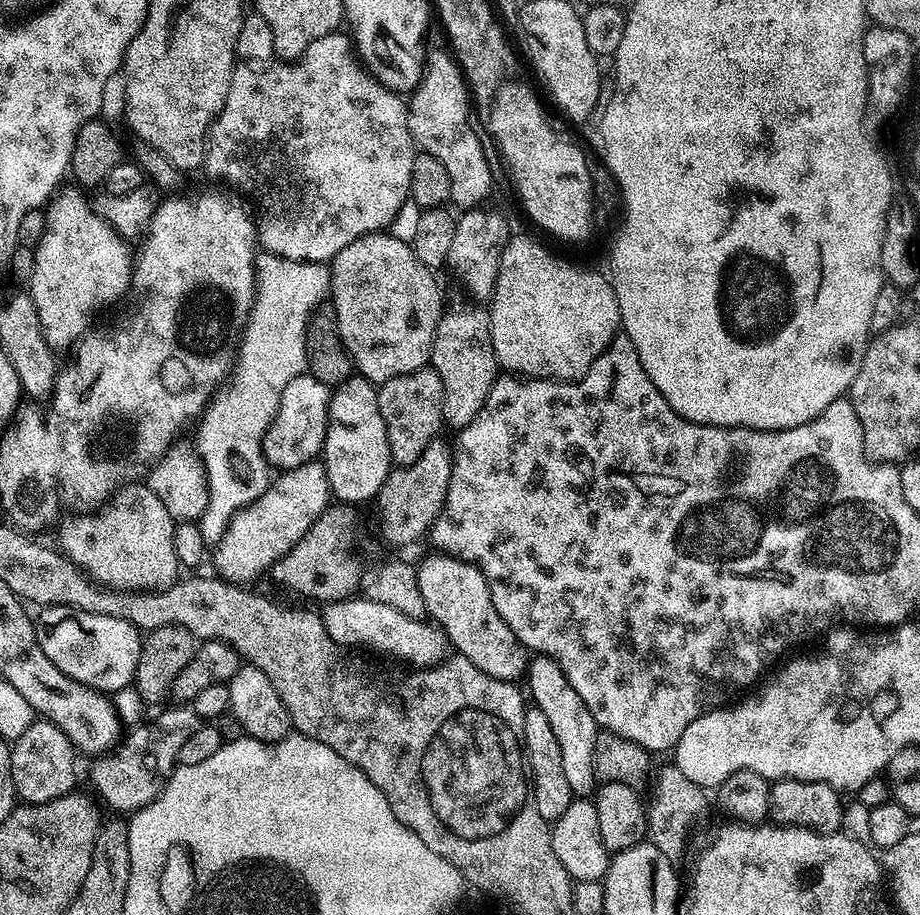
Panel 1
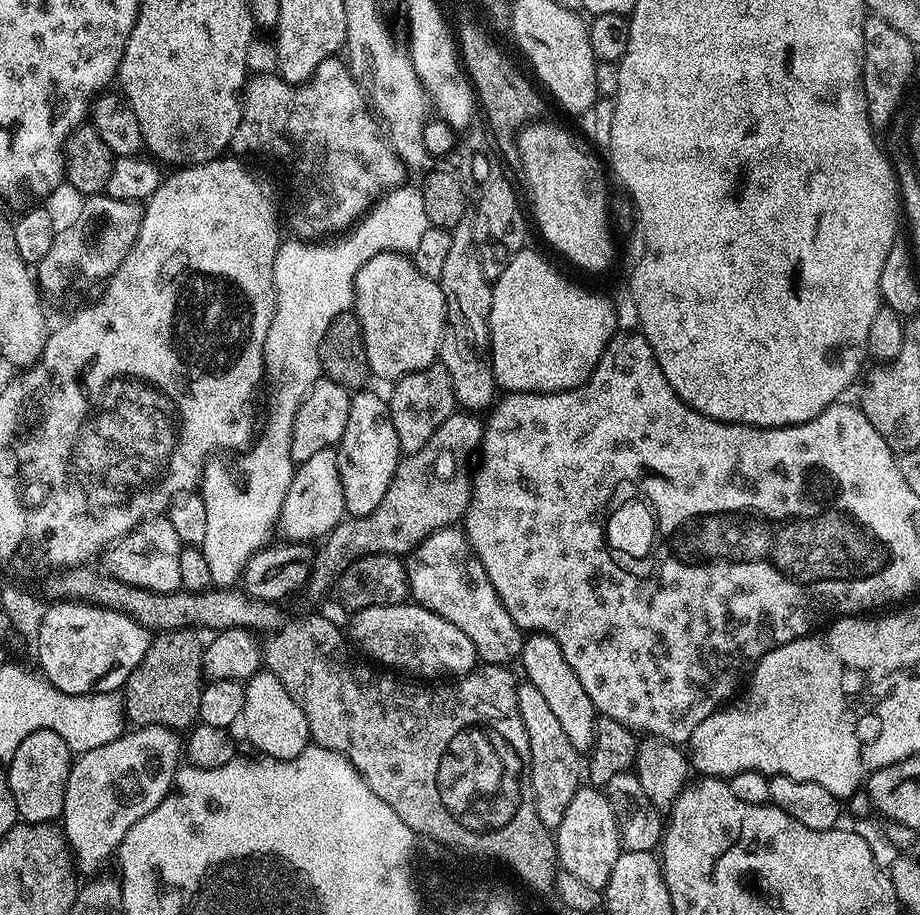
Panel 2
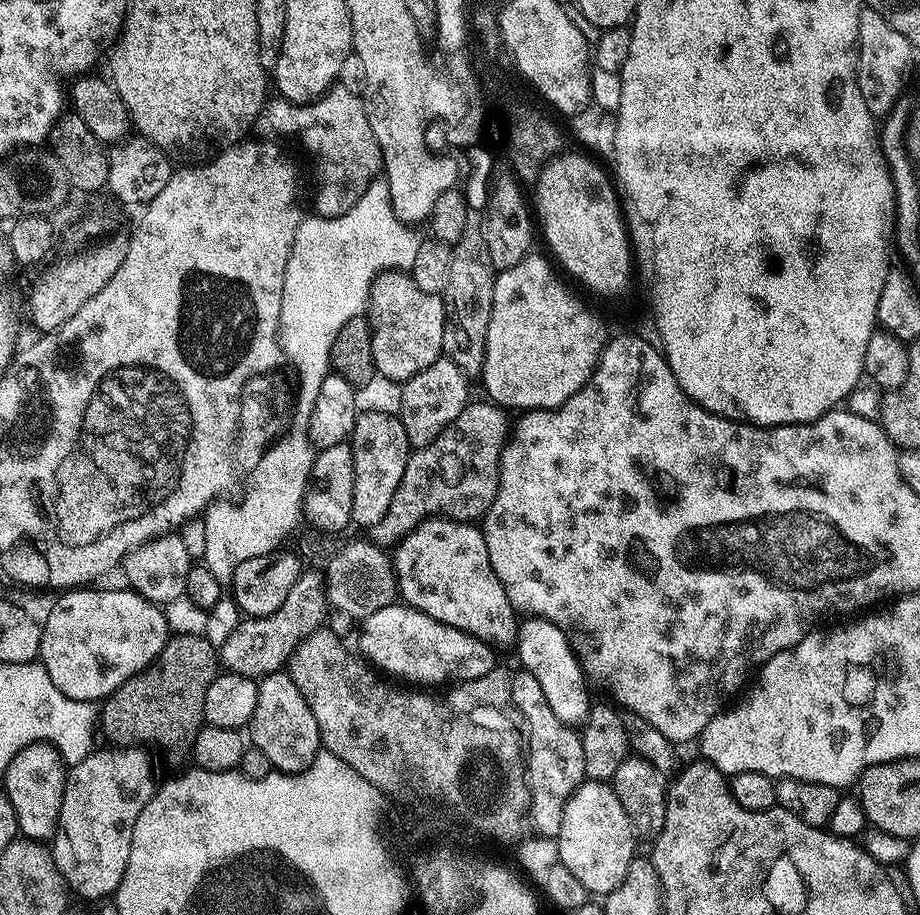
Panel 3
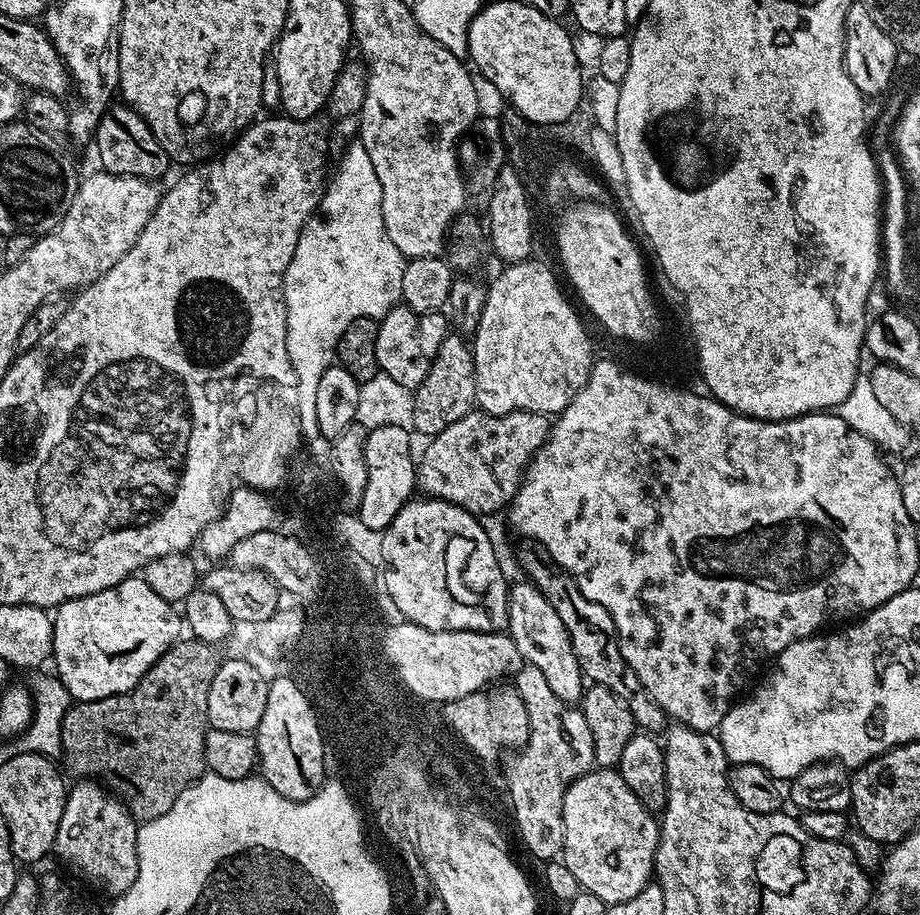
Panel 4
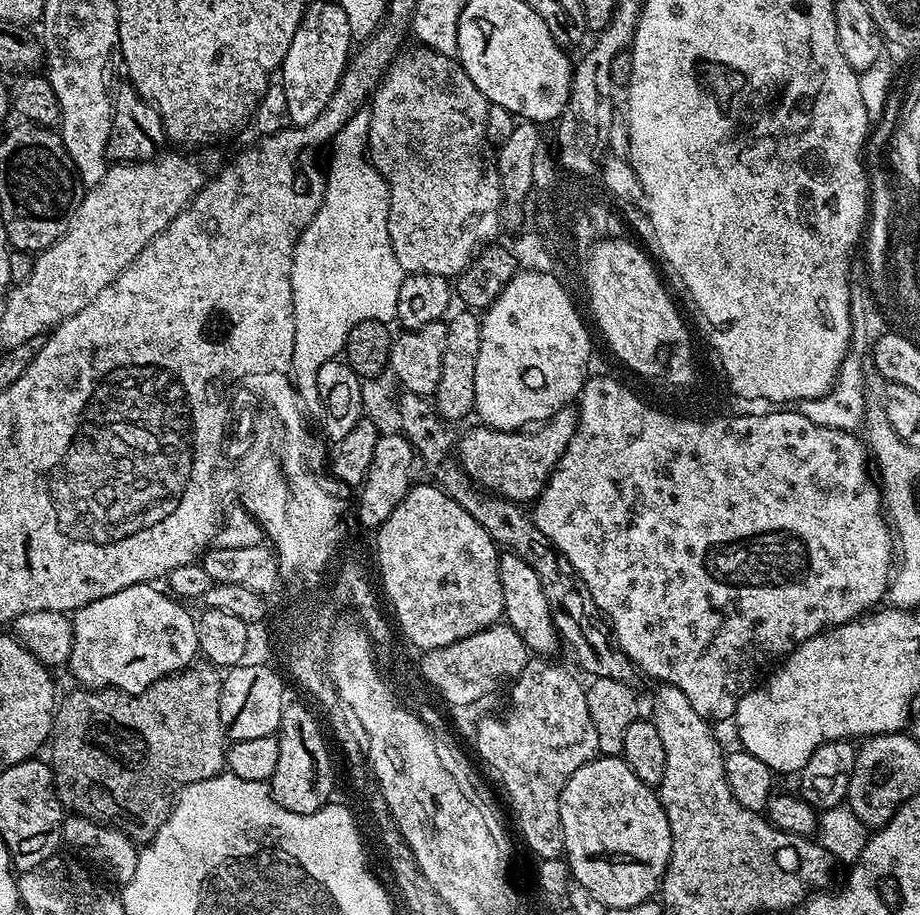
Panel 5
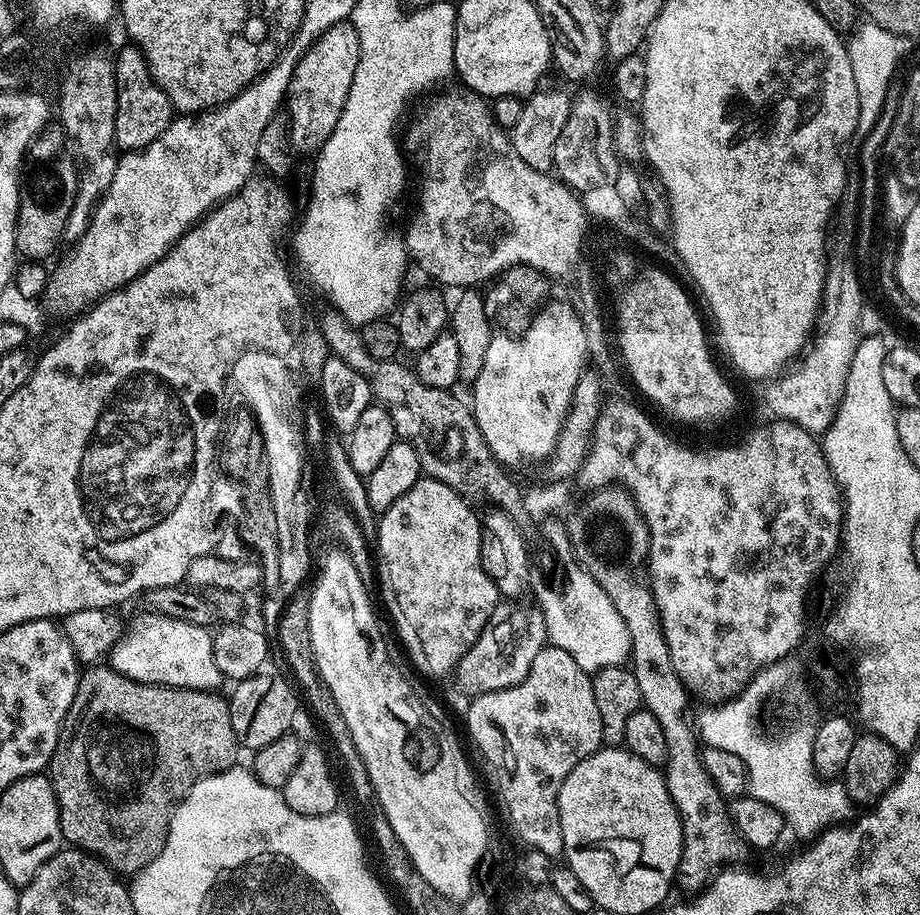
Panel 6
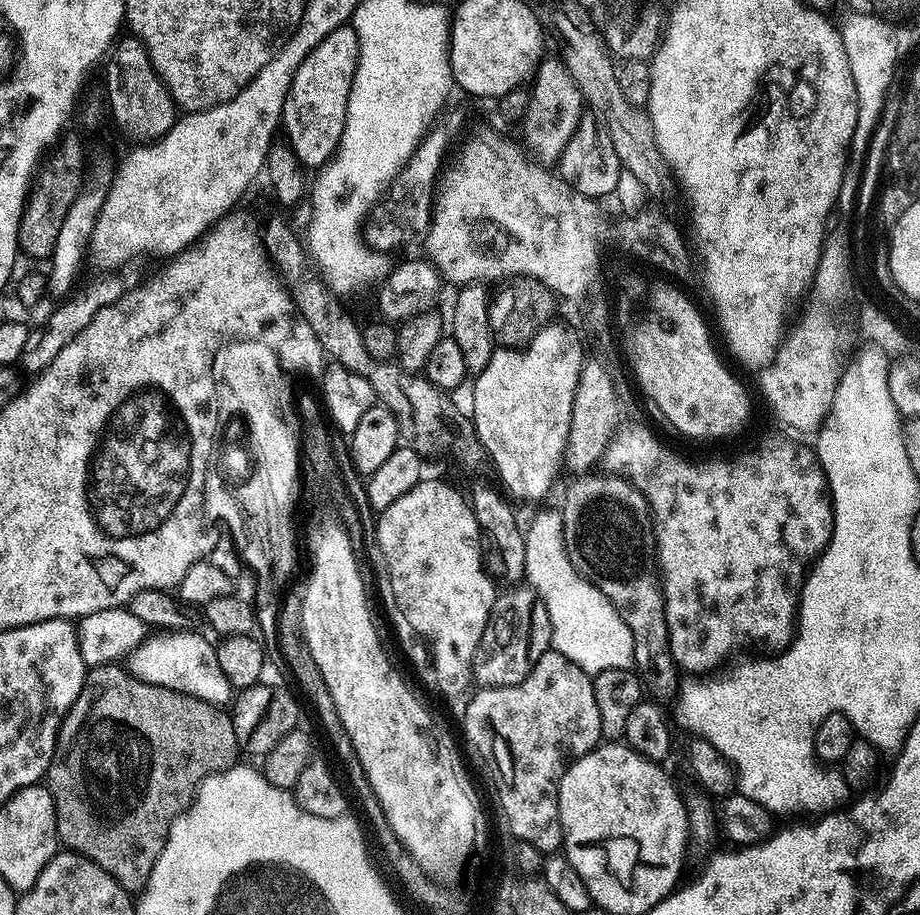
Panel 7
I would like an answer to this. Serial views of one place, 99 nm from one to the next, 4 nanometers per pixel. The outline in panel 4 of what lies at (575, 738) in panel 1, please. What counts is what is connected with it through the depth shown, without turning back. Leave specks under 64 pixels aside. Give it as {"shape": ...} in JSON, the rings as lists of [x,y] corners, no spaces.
{"shape":[[[531,582],[523,583],[513,583],[508,590],[507,635],[511,636],[514,646],[518,646],[521,661],[530,666],[538,666],[538,671],[546,678],[550,690],[554,690],[554,694],[558,694],[558,698],[567,704],[576,704],[583,697],[586,677],[578,666],[578,658],[574,658],[570,634],[566,634],[566,626],[562,626],[558,610],[546,602],[542,590],[538,590]]]}

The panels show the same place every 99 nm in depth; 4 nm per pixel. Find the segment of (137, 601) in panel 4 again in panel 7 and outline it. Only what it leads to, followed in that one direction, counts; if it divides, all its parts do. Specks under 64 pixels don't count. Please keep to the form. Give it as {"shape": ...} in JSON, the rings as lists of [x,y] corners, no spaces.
{"shape":[[[188,631],[156,635],[162,636],[160,638],[151,635],[132,652],[130,657],[132,675],[138,677],[139,680],[145,680],[147,684],[181,692],[207,704],[228,706],[230,703],[231,705],[234,700],[234,689],[232,683],[226,678],[226,674],[222,674],[222,666],[218,666],[216,644],[208,641],[204,636],[199,636],[196,632]]]}

